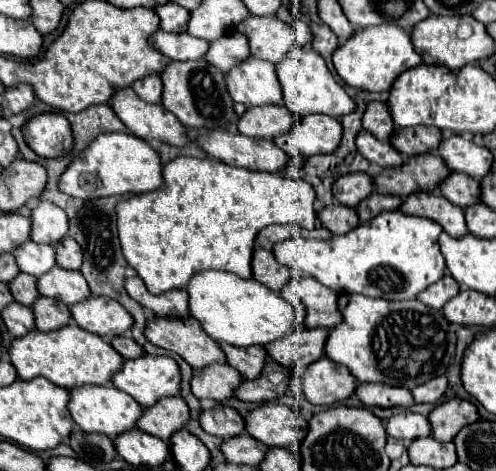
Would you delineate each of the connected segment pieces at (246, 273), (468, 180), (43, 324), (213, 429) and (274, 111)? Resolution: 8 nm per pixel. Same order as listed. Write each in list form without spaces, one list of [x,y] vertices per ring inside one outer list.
[[[175,157],[163,167],[163,187],[133,195],[115,205],[117,231],[121,251],[127,263],[143,279],[151,293],[183,289],[193,273],[205,269],[229,271],[239,277],[251,277],[251,257],[257,233],[273,223],[293,223],[303,229],[313,229],[317,211],[313,187],[303,179],[293,179],[281,173],[261,173],[243,167],[225,165],[217,159]]]
[[[451,173],[441,181],[439,193],[453,205],[465,209],[479,201],[479,181],[463,173]]]
[[[39,297],[33,303],[33,315],[35,315],[35,327],[39,331],[51,331],[51,329],[59,329],[65,327],[71,321],[69,315],[69,307],[57,299],[49,299],[49,297]]]
[[[217,405],[213,409],[201,411],[199,423],[201,423],[203,431],[207,431],[209,435],[217,435],[221,439],[235,437],[235,435],[243,433],[243,429],[245,429],[245,421],[237,413],[237,409],[227,407],[227,405]]]
[[[259,105],[249,107],[237,121],[237,129],[243,135],[273,139],[283,135],[293,125],[293,113],[285,105]]]

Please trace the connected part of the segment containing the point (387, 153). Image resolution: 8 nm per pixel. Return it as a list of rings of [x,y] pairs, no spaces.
[[[361,129],[357,135],[357,151],[369,161],[369,163],[377,163],[379,167],[395,167],[403,163],[401,153],[397,153],[389,143],[383,143],[379,139],[375,139],[369,131]]]

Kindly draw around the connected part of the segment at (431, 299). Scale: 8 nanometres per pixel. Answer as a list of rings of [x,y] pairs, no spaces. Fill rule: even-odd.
[[[445,273],[437,283],[429,285],[425,291],[421,291],[417,295],[417,299],[423,301],[425,305],[433,307],[433,309],[441,309],[451,297],[457,295],[457,291],[459,291],[457,281],[449,273]]]

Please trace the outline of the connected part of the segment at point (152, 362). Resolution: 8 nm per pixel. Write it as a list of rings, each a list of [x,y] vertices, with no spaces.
[[[141,355],[127,359],[113,375],[111,385],[131,395],[141,407],[153,405],[161,397],[179,395],[179,367],[171,357]]]

